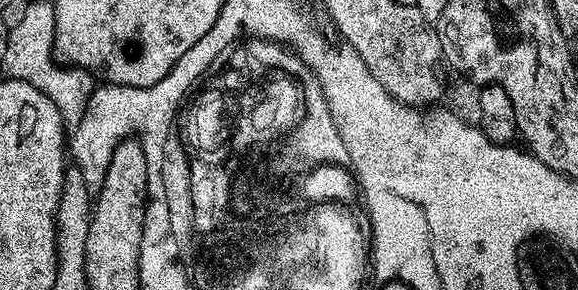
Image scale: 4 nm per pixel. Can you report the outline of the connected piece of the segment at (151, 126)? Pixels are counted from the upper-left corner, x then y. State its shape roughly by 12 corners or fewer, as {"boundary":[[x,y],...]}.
{"boundary":[[195,51],[152,87],[96,86],[69,155],[97,193],[125,139],[163,137]]}

